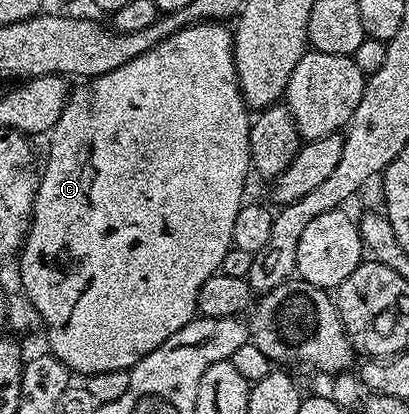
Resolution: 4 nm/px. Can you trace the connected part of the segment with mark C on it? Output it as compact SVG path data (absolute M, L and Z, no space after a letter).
M222 21L191 23L172 37L160 41L146 55L112 69L112 73L96 75L89 80L82 95L71 90L66 100L66 110L60 113L54 130L49 132L50 156L46 168L41 168L38 191L34 195L34 217L30 220L30 232L20 248L20 273L24 277L24 289L38 310L41 326L46 327L46 339L50 342L49 354L55 355L71 372L79 376L95 375L105 371L129 371L152 349L164 345L172 333L184 329L198 311L198 298L204 281L217 274L224 257L234 246L232 228L236 213L240 213L246 191L246 178L252 175L249 155L249 131L251 112L238 88L234 64L234 36L231 28Z

